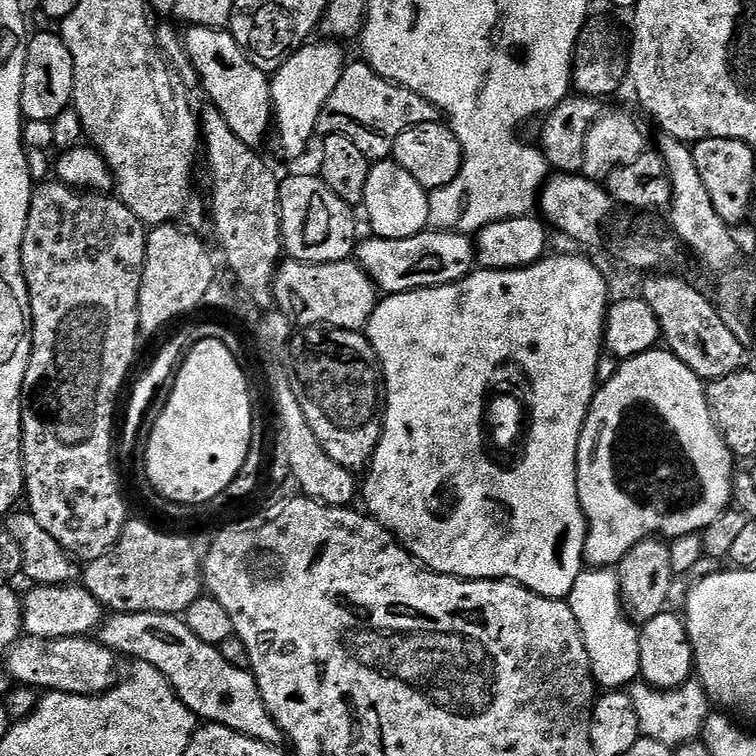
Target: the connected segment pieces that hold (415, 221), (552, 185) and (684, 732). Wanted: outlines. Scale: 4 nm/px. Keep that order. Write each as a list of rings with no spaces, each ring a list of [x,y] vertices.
[[[377,160],[373,163],[370,170],[370,178],[366,178],[366,194],[362,211],[368,215],[368,224],[372,227],[371,231],[382,238],[410,238],[414,234],[425,231],[429,227],[428,222],[428,197],[429,193],[402,166],[398,166],[395,160]]]
[[[561,172],[559,174],[549,175],[548,179],[544,182],[544,187],[541,188],[538,193],[539,215],[543,217],[553,229],[556,227],[557,230],[560,231],[559,235],[561,237],[567,238],[572,242],[577,240],[580,244],[596,244],[603,238],[604,223],[611,218],[612,208],[614,209],[614,201],[607,187],[605,187],[603,183],[586,178],[583,174]]]
[[[637,682],[631,685],[630,695],[641,733],[654,738],[654,742],[662,742],[675,750],[686,742],[701,739],[704,724],[710,715],[710,699],[701,683],[689,682],[675,689],[654,688]]]

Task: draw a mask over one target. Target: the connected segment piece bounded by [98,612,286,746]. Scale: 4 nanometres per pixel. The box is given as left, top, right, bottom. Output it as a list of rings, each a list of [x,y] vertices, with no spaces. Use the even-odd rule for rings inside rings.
[[[112,612],[98,629],[98,641],[102,647],[108,647],[121,657],[133,656],[133,661],[154,666],[170,682],[180,701],[201,721],[221,724],[258,742],[277,746],[285,743],[286,737],[274,722],[270,710],[266,710],[258,682],[252,677],[251,671],[230,666],[230,662],[222,658],[219,647],[202,642],[202,638],[196,637],[179,615],[171,612]]]

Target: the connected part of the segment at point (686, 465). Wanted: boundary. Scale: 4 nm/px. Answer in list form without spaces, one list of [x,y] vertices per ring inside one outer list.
[[[667,350],[643,352],[634,358],[623,361],[618,374],[614,374],[614,378],[610,378],[610,382],[597,387],[588,417],[582,426],[582,438],[578,442],[578,498],[588,523],[588,537],[584,547],[585,561],[592,566],[616,566],[635,544],[643,540],[651,540],[656,537],[675,538],[691,532],[703,533],[704,529],[709,528],[719,516],[723,516],[725,512],[729,511],[730,505],[733,503],[734,467],[732,468],[732,463],[734,463],[733,454],[726,446],[722,434],[716,429],[716,423],[710,414],[705,381],[700,380],[698,374],[694,374],[694,370],[690,370],[690,366],[686,366],[686,362],[682,362]]]

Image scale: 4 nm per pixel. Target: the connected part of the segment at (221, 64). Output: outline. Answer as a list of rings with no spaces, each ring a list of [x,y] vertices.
[[[197,24],[183,29],[182,43],[184,52],[190,58],[200,79],[200,88],[209,96],[211,107],[217,108],[226,118],[230,130],[254,149],[261,147],[264,139],[269,139],[272,119],[272,81],[269,73],[260,69],[232,36],[231,31],[223,28],[207,28]]]

